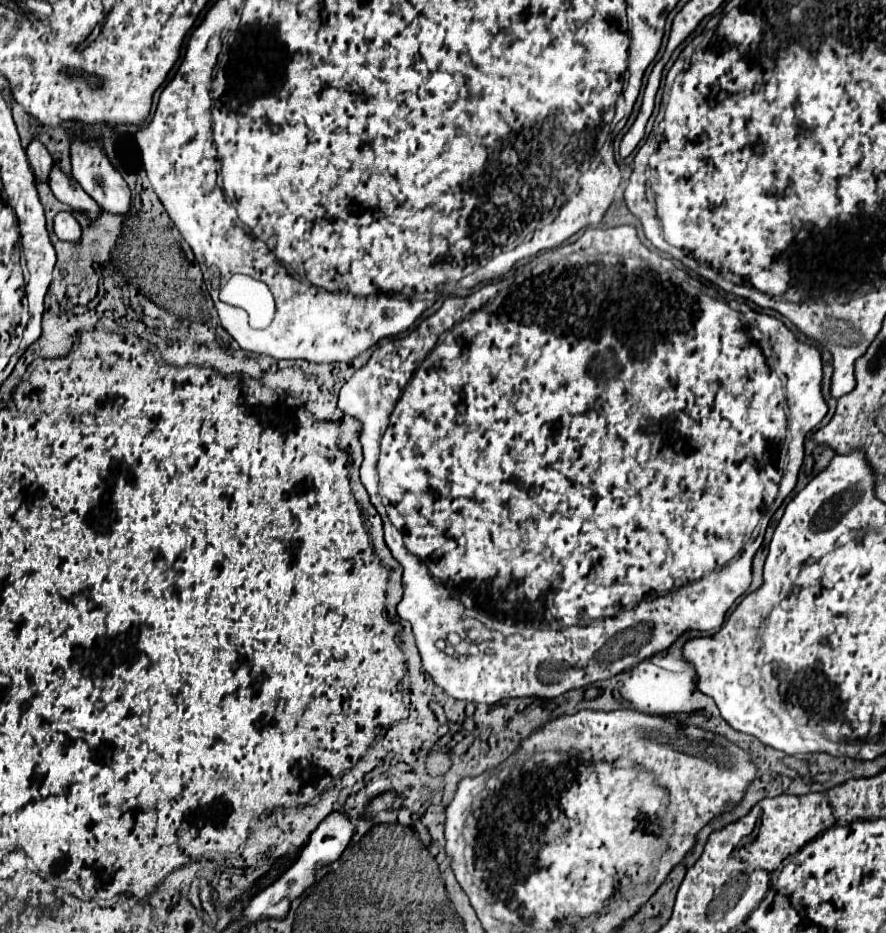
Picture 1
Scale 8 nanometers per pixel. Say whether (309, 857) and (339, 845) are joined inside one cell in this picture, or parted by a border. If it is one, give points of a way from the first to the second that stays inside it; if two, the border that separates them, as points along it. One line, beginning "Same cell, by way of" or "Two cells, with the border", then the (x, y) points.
Same cell, by way of (324, 849)

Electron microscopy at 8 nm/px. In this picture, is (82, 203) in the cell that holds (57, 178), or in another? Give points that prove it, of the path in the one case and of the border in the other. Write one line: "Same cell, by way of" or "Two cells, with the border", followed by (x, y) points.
Same cell, by way of (78, 202)

